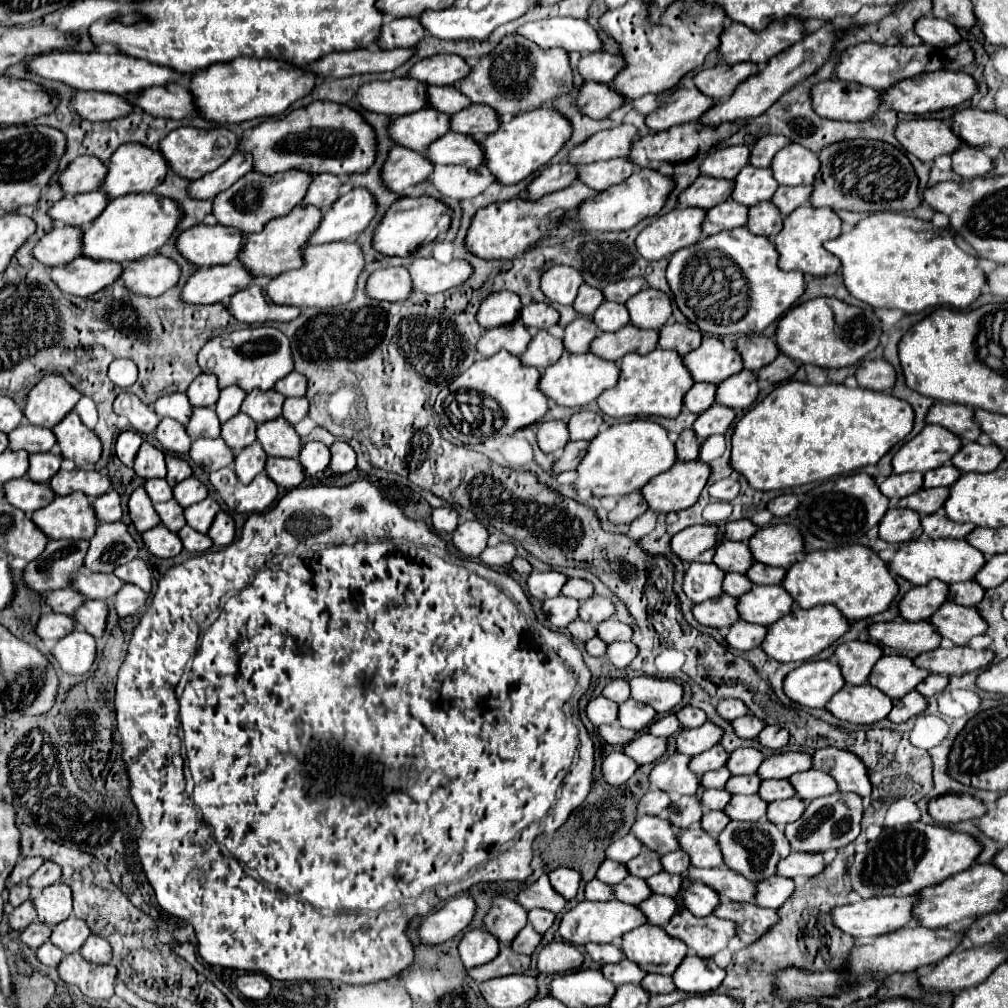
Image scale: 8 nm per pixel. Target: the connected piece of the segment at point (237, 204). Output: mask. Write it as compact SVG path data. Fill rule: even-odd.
M251 170L249 174L239 178L229 190L215 196L213 214L217 216L219 224L233 226L243 234L253 234L263 230L263 226L269 220L289 214L291 208L303 202L309 184L311 184L311 174L303 170L287 170L283 174L269 174L269 176L259 174L257 170Z

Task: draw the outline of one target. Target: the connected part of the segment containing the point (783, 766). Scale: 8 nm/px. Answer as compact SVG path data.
M781 752L773 754L771 758L765 758L757 774L767 778L789 778L791 774L803 772L811 768L811 756L807 752Z

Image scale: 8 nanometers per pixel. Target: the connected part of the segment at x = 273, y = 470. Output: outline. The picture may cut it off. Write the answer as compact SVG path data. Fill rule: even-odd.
M273 456L267 458L265 472L281 488L297 488L305 478L299 460L287 460L287 458L273 458Z

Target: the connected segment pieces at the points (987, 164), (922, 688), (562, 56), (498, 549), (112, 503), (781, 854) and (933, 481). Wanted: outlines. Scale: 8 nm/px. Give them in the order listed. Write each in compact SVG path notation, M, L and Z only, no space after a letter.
M963 144L963 148L955 150L951 154L953 158L953 170L963 178L977 178L987 176L993 166L993 158L987 156L981 148L973 148Z
M929 674L929 678L925 678L915 690L919 690L923 696L931 698L935 694L941 694L945 690L945 686L949 684L949 676L941 676L941 674Z
M507 34L497 48L483 56L471 74L461 80L459 88L471 98L473 104L487 104L499 114L517 116L521 112L541 108L553 98L573 92L569 52L559 48L543 50L541 46L535 46L535 42L527 42L527 38L519 38L519 34Z
M501 542L497 546L491 546L491 548L485 548L483 554L479 556L483 564L487 566L507 566L513 562L513 558L517 556L517 548L515 544L511 542Z
M109 490L107 494L95 498L93 508L95 508L97 520L103 520L103 522L117 522L123 516L121 498L119 498L119 494L115 490Z
M761 818L757 822L729 822L717 840L723 852L725 866L753 882L771 878L775 874L775 866L779 864L779 860L791 854L791 846L787 846L787 836L779 826L775 826L767 818Z
M945 464L941 468L929 470L925 472L925 488L933 488L933 486L953 486L957 482L957 478L961 476L961 472L953 466L953 464Z

